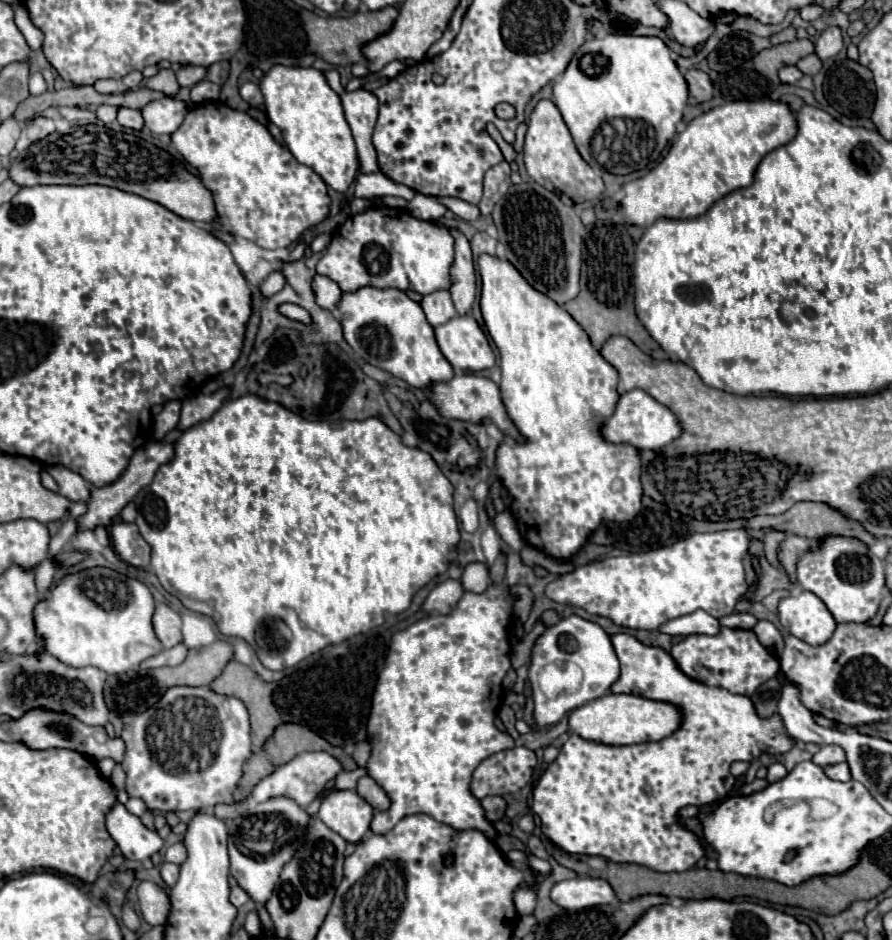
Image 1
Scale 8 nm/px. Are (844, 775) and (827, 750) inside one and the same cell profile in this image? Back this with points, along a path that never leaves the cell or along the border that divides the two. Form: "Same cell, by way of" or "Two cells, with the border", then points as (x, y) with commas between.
Two cells, with the border (823, 768), (829, 767), (830, 765), (837, 765), (838, 763), (846, 762)

